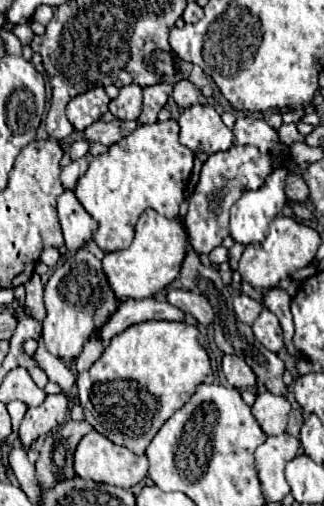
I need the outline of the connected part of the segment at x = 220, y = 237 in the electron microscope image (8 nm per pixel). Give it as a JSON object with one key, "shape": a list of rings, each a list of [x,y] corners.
{"shape":[[[233,144],[229,150],[209,156],[209,160],[201,168],[201,178],[195,194],[189,200],[189,214],[185,216],[191,248],[199,256],[207,256],[229,236],[229,208],[237,202],[237,198],[241,198],[241,194],[245,192],[245,184],[251,184],[251,188],[261,188],[271,172],[273,158],[269,154],[261,154],[255,146]]]}

